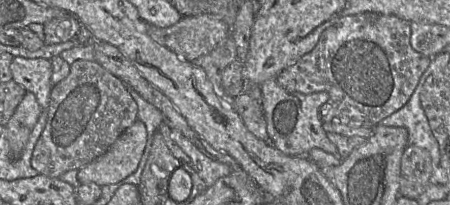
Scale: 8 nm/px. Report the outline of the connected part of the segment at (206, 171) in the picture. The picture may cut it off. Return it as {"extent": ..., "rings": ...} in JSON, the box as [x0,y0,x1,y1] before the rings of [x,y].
{"extent":[171,130,232,187],"rings":[[[171,130],[171,139],[188,155],[190,165],[204,180],[207,187],[211,187],[218,179],[232,173],[229,165],[207,157],[178,130]]]}

